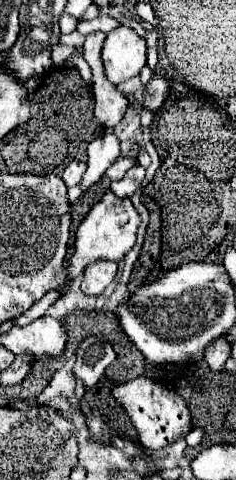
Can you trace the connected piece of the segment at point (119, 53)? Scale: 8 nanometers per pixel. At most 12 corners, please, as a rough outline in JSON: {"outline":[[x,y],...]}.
{"outline":[[129,27],[103,43],[105,75],[119,85],[147,65],[145,41]]}

